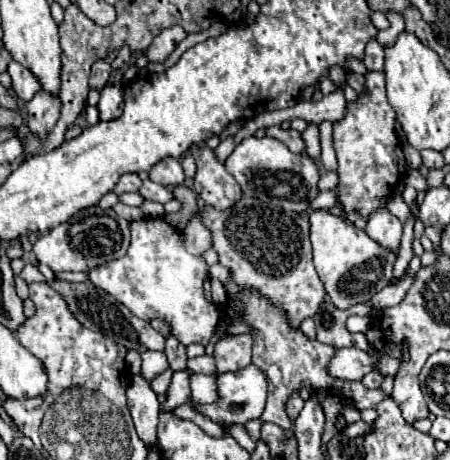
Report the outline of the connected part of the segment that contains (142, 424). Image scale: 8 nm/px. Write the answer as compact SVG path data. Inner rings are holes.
M134 374L126 388L126 398L138 436L144 440L144 444L154 444L160 414L160 402L156 392L150 388L148 380L144 380L140 374Z

